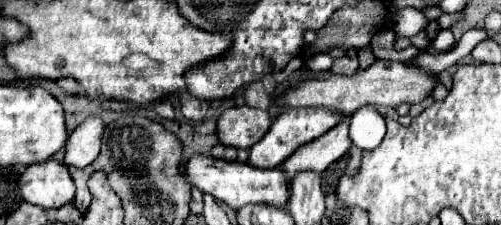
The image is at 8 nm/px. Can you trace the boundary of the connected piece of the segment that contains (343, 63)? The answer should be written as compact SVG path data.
M343 56L343 58L335 58L333 66L331 66L331 74L341 74L341 76L353 76L355 72L359 70L359 58L349 58L349 56Z

